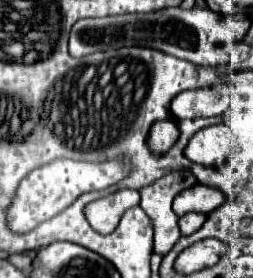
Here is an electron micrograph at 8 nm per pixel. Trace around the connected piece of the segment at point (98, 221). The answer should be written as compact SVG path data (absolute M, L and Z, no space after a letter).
M117 190L115 194L109 194L101 200L95 200L85 208L85 216L89 224L99 234L111 234L125 210L139 204L139 192L137 190Z

